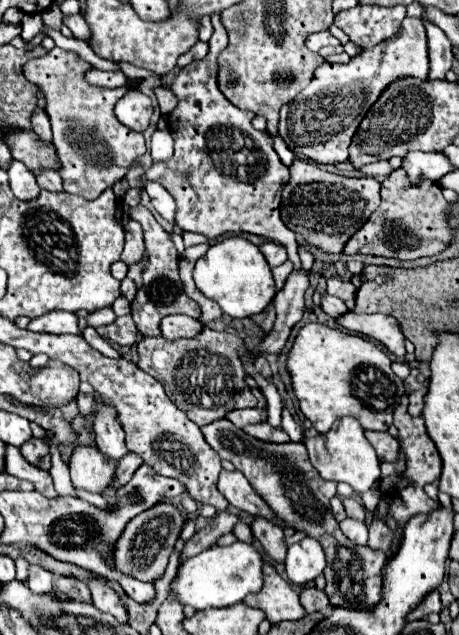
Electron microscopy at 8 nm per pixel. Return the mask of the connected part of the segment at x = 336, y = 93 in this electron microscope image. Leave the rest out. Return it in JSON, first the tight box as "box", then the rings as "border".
{"box":[280,18,428,164],"border":[[[406,18],[402,28],[382,44],[362,50],[350,58],[348,64],[324,62],[316,68],[314,80],[280,110],[280,138],[288,148],[316,164],[338,164],[348,160],[348,146],[358,130],[364,114],[380,98],[380,92],[396,78],[414,76],[424,80],[428,76],[428,44],[424,22],[420,18]]]}

